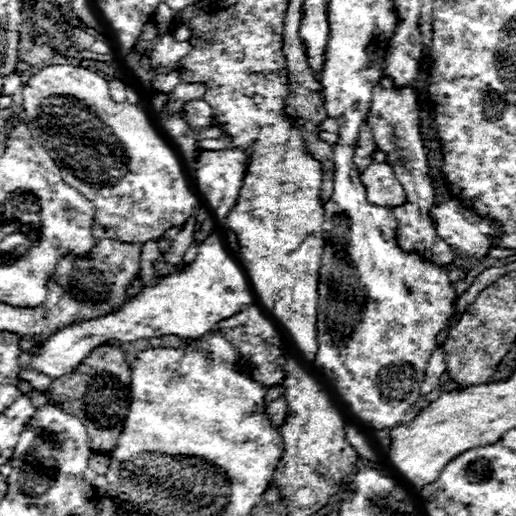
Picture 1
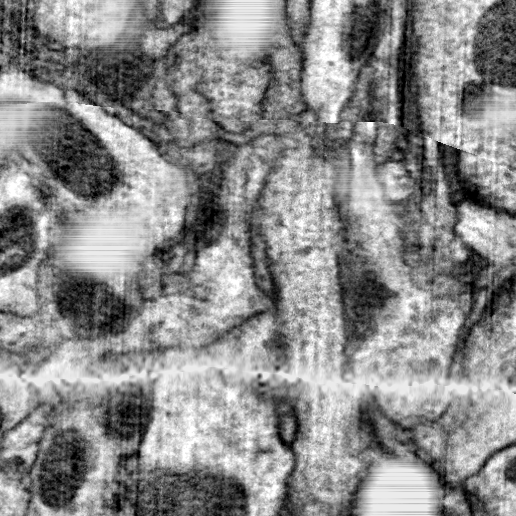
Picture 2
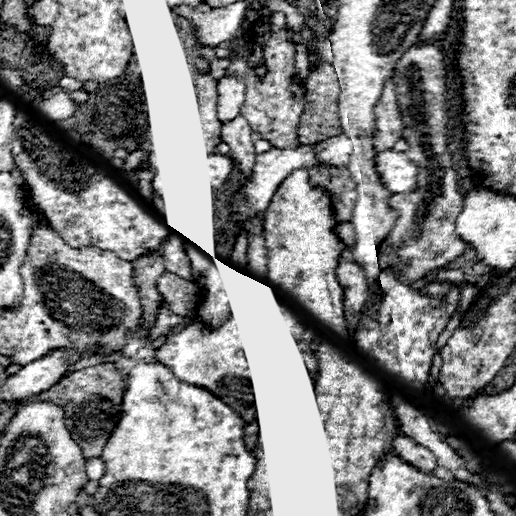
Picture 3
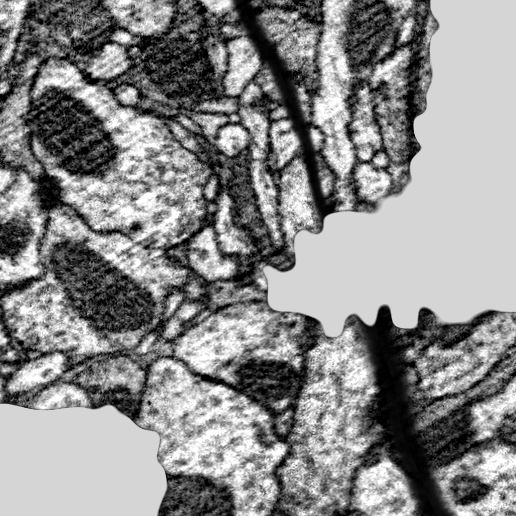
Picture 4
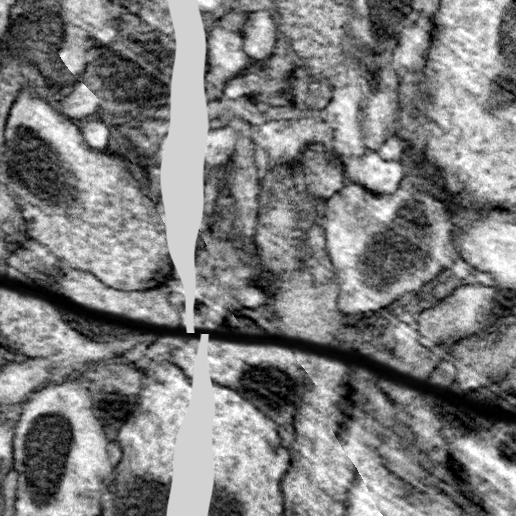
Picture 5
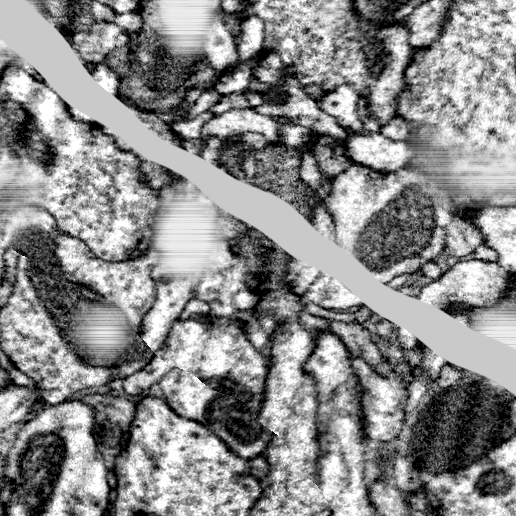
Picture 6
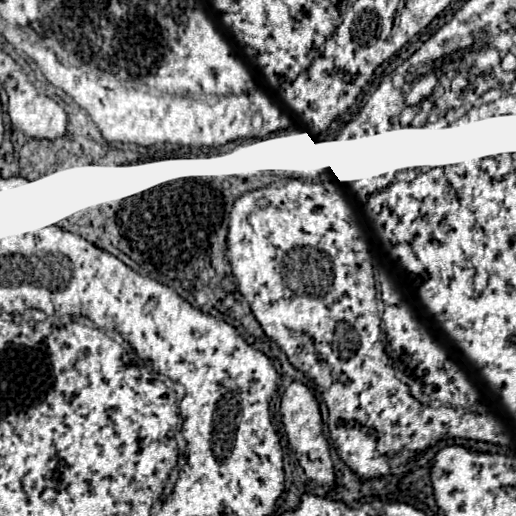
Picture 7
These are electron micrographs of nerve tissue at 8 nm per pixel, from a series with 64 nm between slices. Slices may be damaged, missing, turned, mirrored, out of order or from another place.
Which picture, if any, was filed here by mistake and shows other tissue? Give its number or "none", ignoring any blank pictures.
7

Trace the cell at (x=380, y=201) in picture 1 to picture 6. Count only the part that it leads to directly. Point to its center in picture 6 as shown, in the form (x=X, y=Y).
(x=377, y=152)

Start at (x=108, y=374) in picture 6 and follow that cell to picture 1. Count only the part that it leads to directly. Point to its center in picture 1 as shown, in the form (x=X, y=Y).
(x=83, y=289)

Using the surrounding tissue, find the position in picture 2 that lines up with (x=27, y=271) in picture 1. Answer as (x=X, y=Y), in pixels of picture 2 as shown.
(x=23, y=281)

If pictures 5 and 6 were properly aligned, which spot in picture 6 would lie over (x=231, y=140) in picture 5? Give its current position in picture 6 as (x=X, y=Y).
(x=223, y=128)

